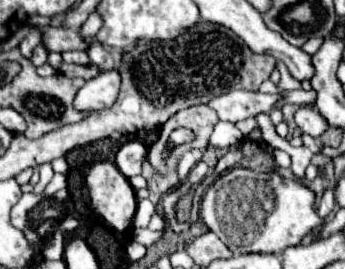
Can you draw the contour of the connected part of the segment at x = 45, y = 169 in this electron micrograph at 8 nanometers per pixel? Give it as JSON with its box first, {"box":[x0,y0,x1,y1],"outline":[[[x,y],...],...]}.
{"box":[33,162,53,192],"outline":[[[49,162],[41,164],[41,166],[39,166],[39,174],[41,174],[41,180],[39,180],[39,184],[35,186],[33,192],[43,192],[43,188],[47,186],[47,182],[51,180],[51,176],[53,176],[53,168],[51,168],[51,164],[49,164]]]}

